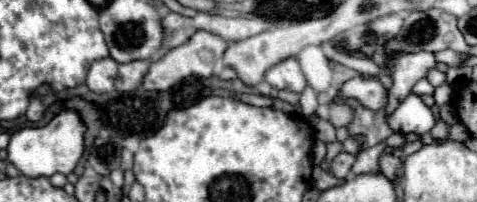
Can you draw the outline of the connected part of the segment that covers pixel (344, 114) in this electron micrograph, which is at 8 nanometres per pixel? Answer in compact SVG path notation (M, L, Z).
M333 103L329 107L329 123L333 127L343 127L351 121L351 109L345 103Z

